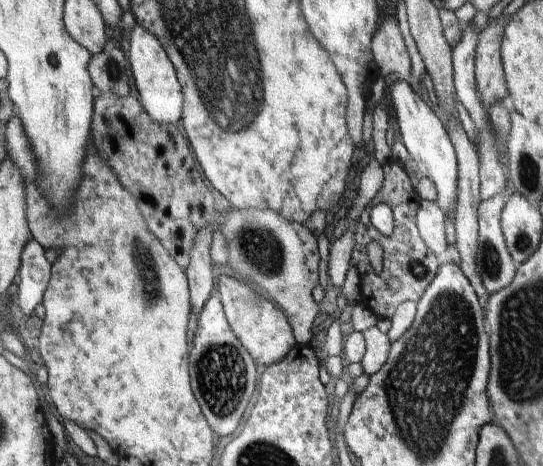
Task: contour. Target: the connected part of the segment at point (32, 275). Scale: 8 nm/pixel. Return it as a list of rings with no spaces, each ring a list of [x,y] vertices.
[[[29,241],[21,253],[19,265],[19,309],[23,315],[31,315],[35,305],[43,301],[43,293],[49,285],[51,263],[45,259],[45,249],[37,241]]]

